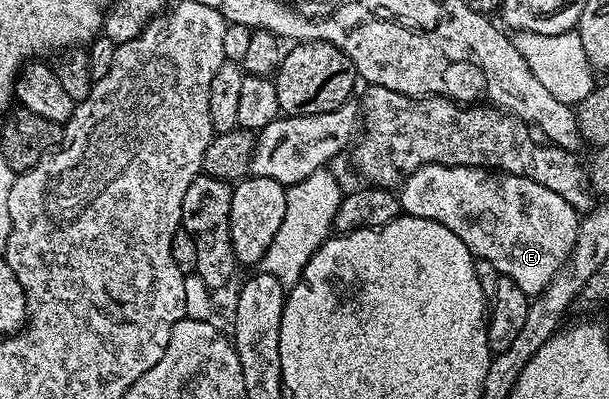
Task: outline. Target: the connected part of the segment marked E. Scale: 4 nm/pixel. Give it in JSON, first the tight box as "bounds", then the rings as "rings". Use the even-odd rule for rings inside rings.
{"bounds":[397,165,581,295],"rings":[[[426,165],[421,167],[417,171],[413,171],[413,175],[407,177],[407,180],[403,182],[398,190],[397,196],[399,208],[406,216],[433,219],[433,223],[441,223],[441,227],[449,227],[449,231],[453,231],[453,235],[457,235],[457,239],[461,239],[461,243],[465,243],[465,247],[469,247],[472,257],[493,263],[500,275],[513,279],[513,283],[517,283],[517,287],[521,287],[521,291],[525,291],[528,295],[540,293],[546,287],[547,281],[551,280],[557,269],[565,263],[570,252],[573,251],[581,220],[580,214],[569,203],[565,203],[565,199],[561,199],[561,195],[549,191],[549,187],[541,187],[541,183],[533,183],[533,179],[513,177],[498,171],[474,169],[464,165]]]}

